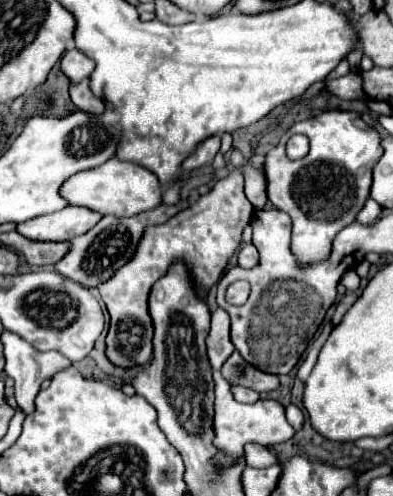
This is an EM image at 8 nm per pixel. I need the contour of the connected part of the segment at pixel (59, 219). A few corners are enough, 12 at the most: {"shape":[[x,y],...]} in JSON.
{"shape":[[86,207],[28,219],[26,239],[60,243],[84,235],[100,219]]}

